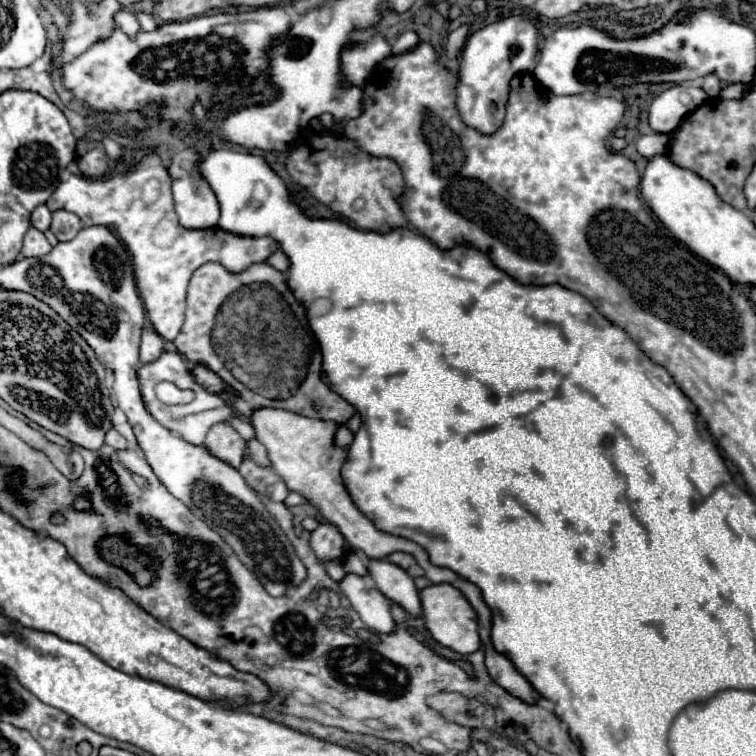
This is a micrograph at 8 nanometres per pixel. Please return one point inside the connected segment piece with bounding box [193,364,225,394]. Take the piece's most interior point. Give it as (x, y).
(204, 376)

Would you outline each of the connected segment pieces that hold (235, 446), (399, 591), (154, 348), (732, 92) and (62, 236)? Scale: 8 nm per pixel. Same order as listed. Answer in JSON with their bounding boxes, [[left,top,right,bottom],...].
[[203,424,245,468],[369,560,421,616],[141,326,165,364],[719,84,747,100],[49,210,83,242]]

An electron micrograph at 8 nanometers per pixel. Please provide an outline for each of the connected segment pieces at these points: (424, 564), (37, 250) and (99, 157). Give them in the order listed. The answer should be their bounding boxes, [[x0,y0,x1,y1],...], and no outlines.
[[251,408,537,702],[21,228,51,258],[79,150,109,178]]

